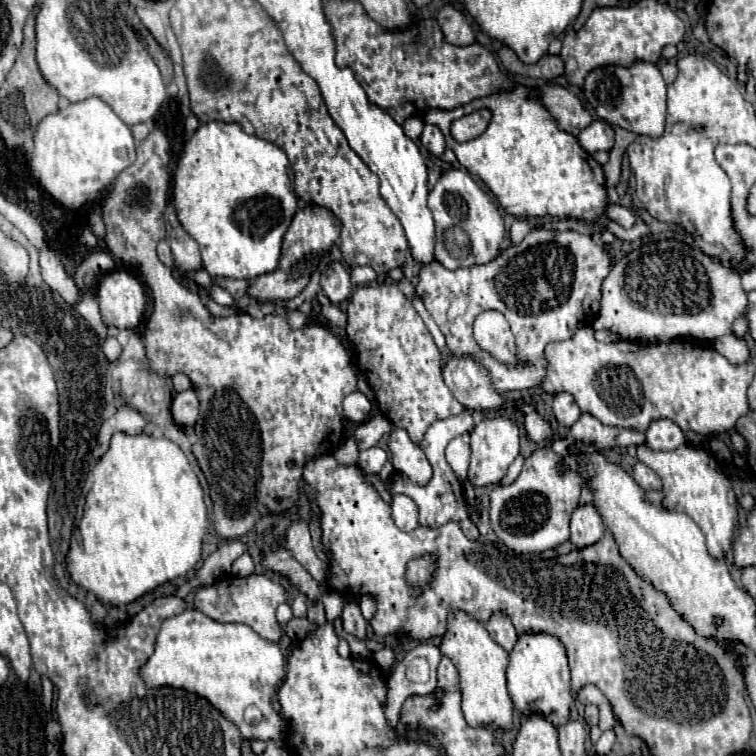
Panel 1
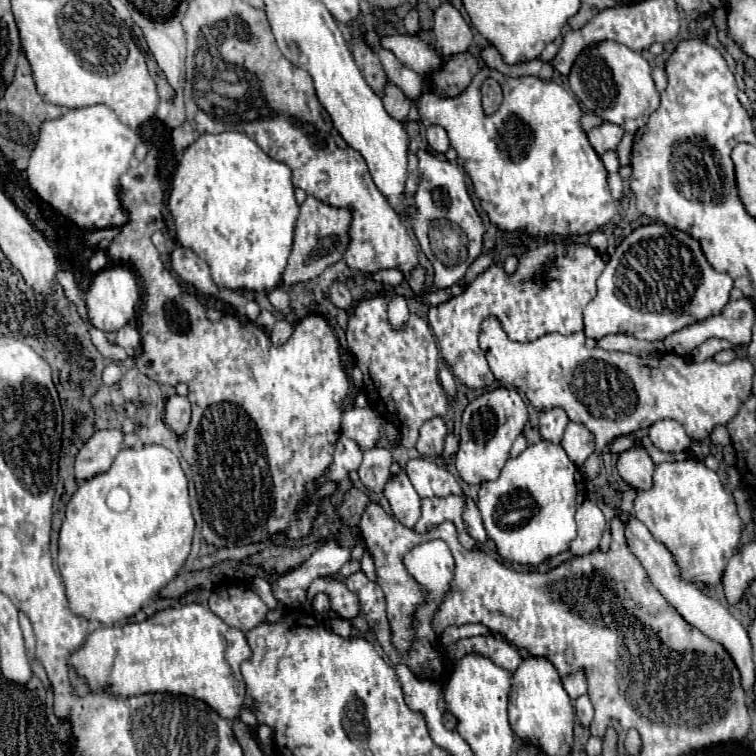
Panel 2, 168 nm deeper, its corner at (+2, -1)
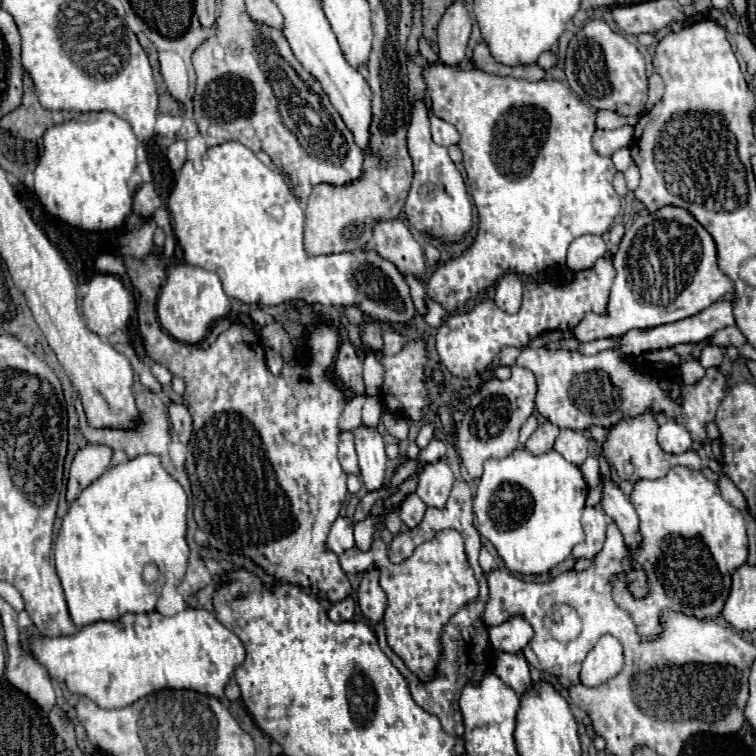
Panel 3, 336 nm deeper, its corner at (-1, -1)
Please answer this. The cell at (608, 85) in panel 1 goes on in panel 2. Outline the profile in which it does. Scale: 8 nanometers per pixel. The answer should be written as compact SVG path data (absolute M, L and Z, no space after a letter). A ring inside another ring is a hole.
M601 41L585 47L569 71L569 87L591 113L629 133L641 129L659 107L659 91L651 79L649 63L641 53L615 41Z

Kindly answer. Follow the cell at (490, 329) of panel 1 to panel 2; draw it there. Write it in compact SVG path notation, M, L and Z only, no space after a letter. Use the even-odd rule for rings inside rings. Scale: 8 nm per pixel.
M485 319L479 343L487 355L495 379L501 385L513 385L517 389L523 389L527 399L537 411L547 411L555 407L565 409L569 421L581 423L593 433L599 449L603 449L615 437L647 429L661 419L679 421L685 427L685 431L689 431L691 439L701 441L709 437L715 425L725 425L729 419L733 419L737 407L751 395L751 381L755 373L753 365L747 359L733 359L731 363L715 363L713 359L707 359L703 363L693 363L673 353L657 357L635 357L631 353L605 351L599 347L587 349L583 333L573 333L573 335L549 333L531 343L515 343L507 339L497 319Z

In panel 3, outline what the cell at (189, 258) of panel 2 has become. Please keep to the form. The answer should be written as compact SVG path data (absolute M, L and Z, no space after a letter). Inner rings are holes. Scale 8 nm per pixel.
M174 265L168 269L168 279L158 297L158 319L162 327L182 343L200 343L214 321L226 317L230 311L230 299L226 297L216 273L210 273L196 265Z

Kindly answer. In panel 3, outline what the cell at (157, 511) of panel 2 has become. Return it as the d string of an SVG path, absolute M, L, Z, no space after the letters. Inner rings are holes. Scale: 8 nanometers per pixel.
M152 453L128 459L126 463L108 469L100 479L88 485L78 495L78 499L70 503L54 545L56 571L64 587L72 621L78 627L84 627L96 621L116 621L118 615L124 613L152 611L156 607L160 587L168 573L178 583L186 573L186 563L190 555L190 547L186 541L186 513L188 497L182 485L162 467L160 457ZM148 563L154 563L160 569L160 579L154 583L146 583L142 577L142 569Z

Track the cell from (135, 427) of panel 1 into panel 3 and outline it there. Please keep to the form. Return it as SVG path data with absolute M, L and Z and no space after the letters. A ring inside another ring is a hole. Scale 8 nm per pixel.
M86 443L74 457L72 467L70 467L70 477L68 477L68 493L66 499L72 503L84 487L88 487L94 479L98 479L112 461L112 449L108 445L96 445L96 443Z

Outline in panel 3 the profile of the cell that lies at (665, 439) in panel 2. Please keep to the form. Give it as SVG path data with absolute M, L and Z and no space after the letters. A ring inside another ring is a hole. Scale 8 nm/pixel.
M666 421L658 429L658 445L666 453L680 455L680 453L686 453L692 449L692 439L690 439L690 433L680 423Z

